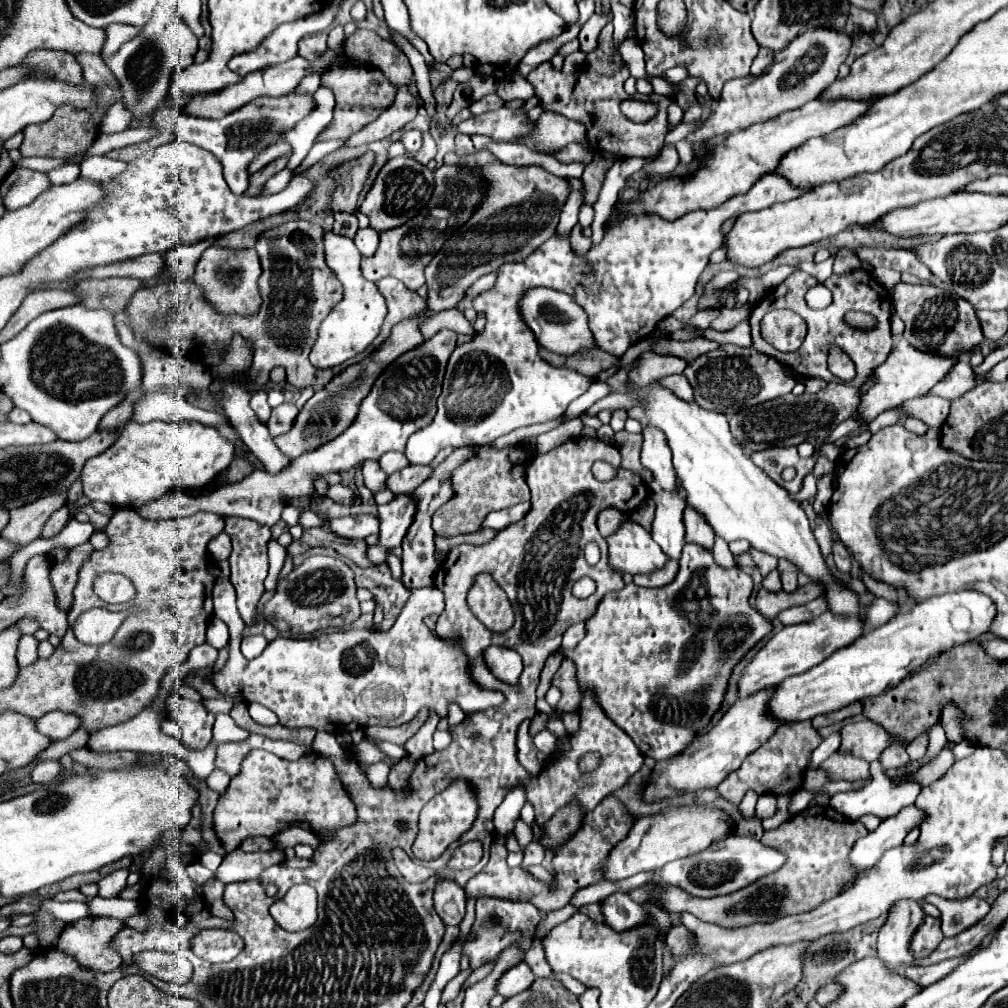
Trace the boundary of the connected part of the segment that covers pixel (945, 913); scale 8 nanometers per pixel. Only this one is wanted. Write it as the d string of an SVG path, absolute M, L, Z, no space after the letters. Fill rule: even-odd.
M928 895L926 902L934 904L941 912L941 929L946 938L954 938L966 928L980 922L986 916L990 904L982 898L968 900L947 900L936 895Z

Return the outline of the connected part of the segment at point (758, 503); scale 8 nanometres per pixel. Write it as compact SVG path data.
M652 382L644 388L630 388L648 400L642 406L630 408L630 418L640 420L642 426L652 424L666 434L672 450L674 470L682 480L688 506L706 516L716 536L722 536L726 542L744 538L756 550L794 562L806 576L826 584L824 596L828 598L834 614L864 614L856 592L832 582L832 574L820 554L800 502L792 500L784 488L780 488L774 480L768 480L766 472L752 464L752 460L742 452L742 446L736 444L734 436L730 434L724 414L704 410L698 404L686 404L670 390L660 388L658 382Z

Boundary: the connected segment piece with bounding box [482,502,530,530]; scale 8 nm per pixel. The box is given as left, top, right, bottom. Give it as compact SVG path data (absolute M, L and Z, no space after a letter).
M522 502L522 504L516 504L516 506L512 506L512 508L504 508L504 510L498 510L498 512L490 512L490 514L484 518L482 528L502 530L502 528L518 522L522 516L526 516L528 510L530 510L530 502Z

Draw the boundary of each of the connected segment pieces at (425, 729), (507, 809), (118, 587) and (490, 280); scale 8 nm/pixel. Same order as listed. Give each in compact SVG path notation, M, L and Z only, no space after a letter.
M430 712L430 718L426 720L426 724L406 742L405 748L411 749L411 756L416 760L420 760L434 752L432 736L434 736L436 726L438 726L438 716L434 712Z
M518 785L517 789L508 792L493 816L493 823L498 834L506 836L513 831L515 821L520 816L520 811L525 803L526 795L523 786Z
M104 572L96 576L92 588L104 602L110 602L110 604L130 602L136 596L134 584L126 576L116 572Z
M486 274L486 276L482 276L478 282L474 282L474 284L472 284L472 288L468 290L466 298L458 304L458 308L460 308L460 310L464 310L464 304L466 304L466 302L470 302L470 300L480 292L480 290L488 290L488 288L494 284L494 280L496 280L496 274Z

